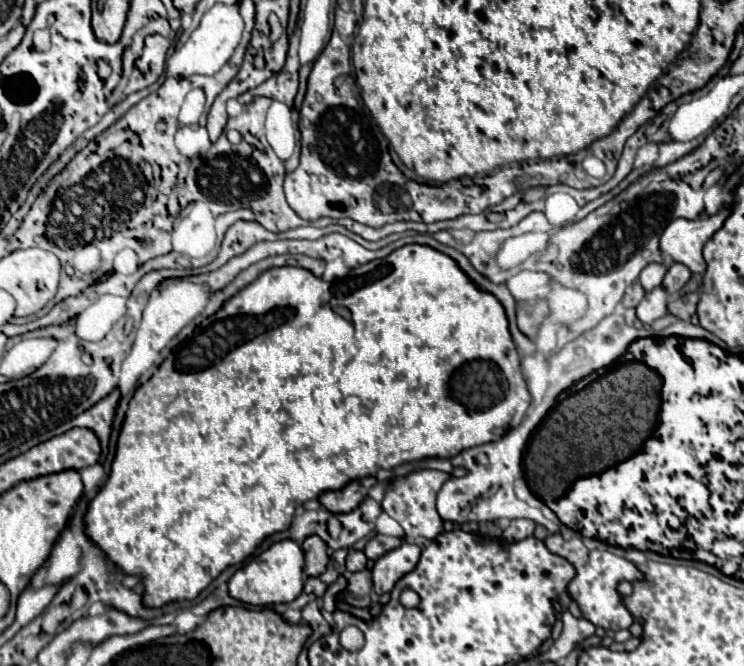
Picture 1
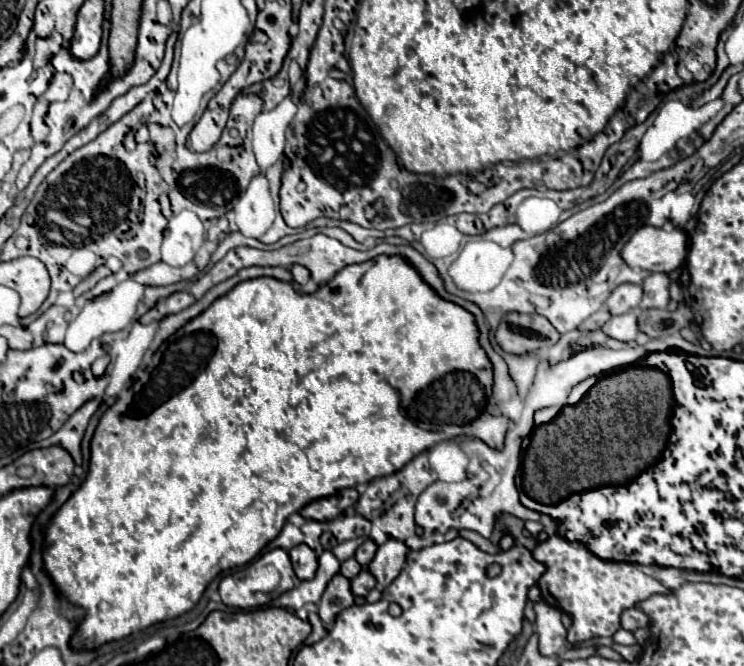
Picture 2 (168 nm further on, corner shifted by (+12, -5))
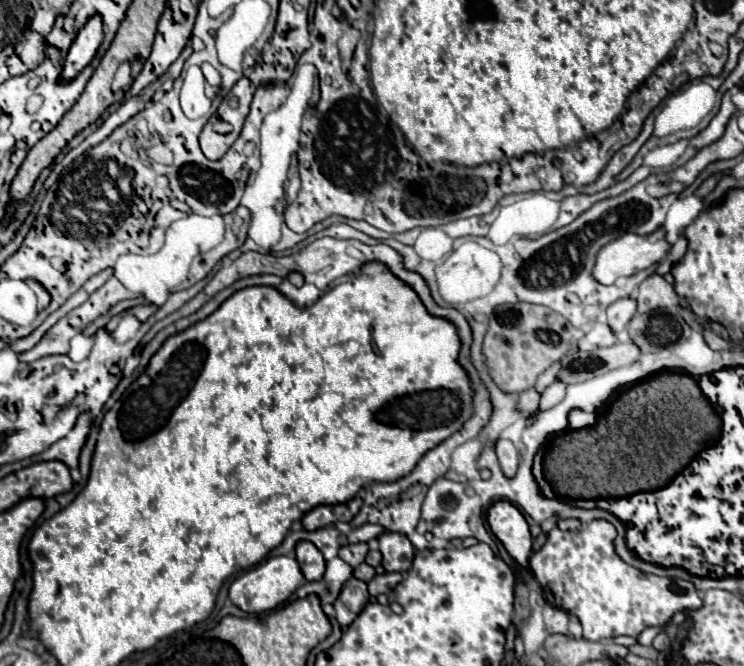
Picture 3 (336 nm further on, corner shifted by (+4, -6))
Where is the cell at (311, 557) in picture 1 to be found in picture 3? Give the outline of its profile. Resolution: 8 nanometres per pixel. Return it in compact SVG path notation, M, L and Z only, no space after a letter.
M300 542L296 546L296 560L306 580L320 580L324 574L324 556L312 542Z

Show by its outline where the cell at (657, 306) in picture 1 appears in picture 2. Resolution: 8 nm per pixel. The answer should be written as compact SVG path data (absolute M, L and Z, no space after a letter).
M628 311L624 315L614 315L602 329L604 333L608 333L614 339L620 341L634 341L638 335L638 327L636 327L636 311Z

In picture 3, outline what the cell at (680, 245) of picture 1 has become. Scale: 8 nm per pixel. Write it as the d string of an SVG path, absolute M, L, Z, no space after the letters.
M658 229L652 238L638 234L624 234L608 242L596 254L596 264L592 276L596 282L610 286L620 276L632 276L640 270L650 268L654 262L662 260L670 248L666 242L666 232Z

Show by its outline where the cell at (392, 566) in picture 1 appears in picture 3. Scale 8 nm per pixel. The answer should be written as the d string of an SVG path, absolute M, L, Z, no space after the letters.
M384 532L378 536L380 552L384 556L382 566L386 572L406 572L414 560L414 546L404 534Z

